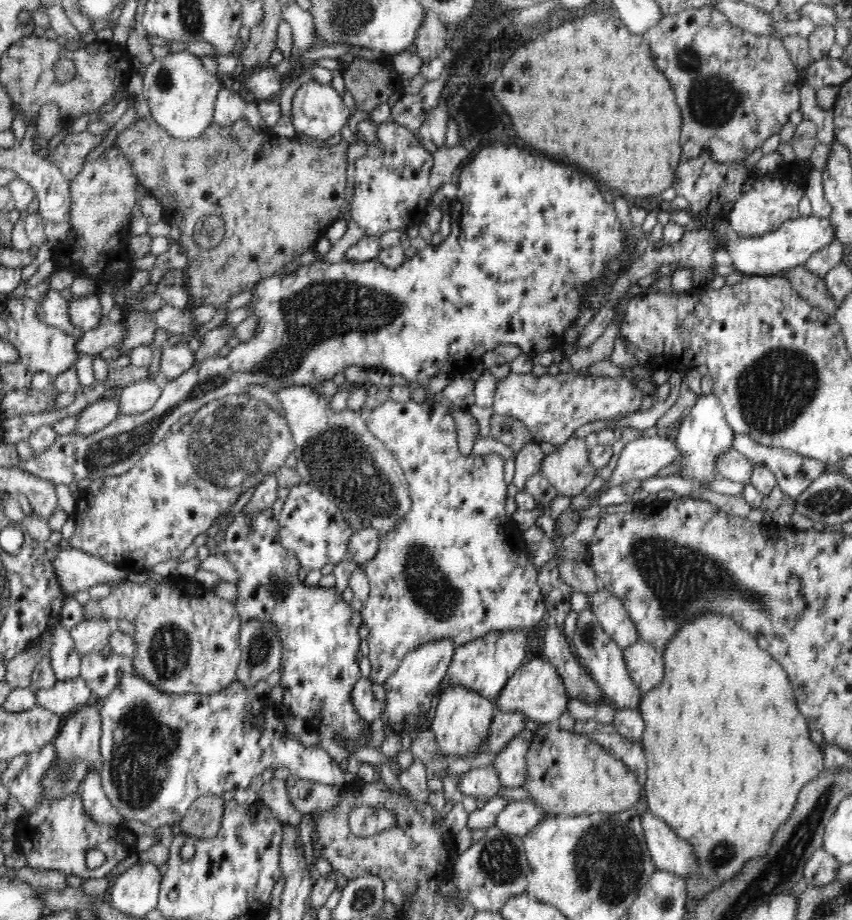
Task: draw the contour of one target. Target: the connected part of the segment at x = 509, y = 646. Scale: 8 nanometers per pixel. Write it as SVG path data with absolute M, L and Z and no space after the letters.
M490 631L487 635L475 638L456 648L446 676L435 690L435 696L439 696L453 685L460 685L494 701L500 694L500 690L507 686L508 680L512 679L512 674L524 664L524 660L526 660L526 633L524 631Z

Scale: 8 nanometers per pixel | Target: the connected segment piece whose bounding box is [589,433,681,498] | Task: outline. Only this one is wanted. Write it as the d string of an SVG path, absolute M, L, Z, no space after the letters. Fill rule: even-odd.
M659 433L650 438L646 436L636 438L628 442L619 453L616 468L606 485L589 496L598 498L612 486L618 486L633 479L654 477L662 468L676 464L680 455L672 436L665 437Z

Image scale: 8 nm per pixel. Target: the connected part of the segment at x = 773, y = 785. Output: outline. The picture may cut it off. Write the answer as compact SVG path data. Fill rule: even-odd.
M711 612L704 614L708 616L696 616L694 620L688 620L684 626L680 626L680 630L666 644L662 652L665 668L663 684L643 693L638 708L645 722L641 743L646 755L647 779L643 786L643 796L647 800L648 810L660 817L682 840L691 844L698 861L698 872L694 878L690 877L685 882L688 898L696 900L704 899L710 892L721 888L726 881L740 874L740 868L750 858L760 858L768 854L776 830L792 816L800 790L808 782L813 782L825 769L823 746L810 739L811 730L797 707L792 684L784 667L774 660L769 651L760 647L757 638L740 628L730 617Z

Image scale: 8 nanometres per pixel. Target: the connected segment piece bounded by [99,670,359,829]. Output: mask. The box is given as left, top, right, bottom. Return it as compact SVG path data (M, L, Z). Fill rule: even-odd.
M134 670L121 675L116 688L99 705L101 783L112 806L124 820L140 820L142 824L157 829L180 821L199 796L223 795L226 790L246 788L256 774L262 774L268 768L288 768L291 776L298 780L324 785L352 787L359 781L357 774L348 769L341 770L339 763L334 762L319 744L306 747L298 737L288 733L285 721L272 710L260 712L258 696L240 682L232 682L214 694L173 695L155 688Z

